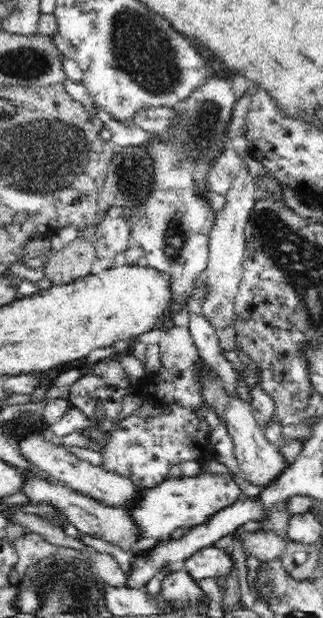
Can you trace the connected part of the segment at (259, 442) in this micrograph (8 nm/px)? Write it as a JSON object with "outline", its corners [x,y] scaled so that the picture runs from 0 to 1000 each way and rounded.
{"outline":[[[666,612],[659,618],[647,620],[641,633],[635,633],[635,647],[644,655],[669,655],[669,667],[684,676],[697,676],[697,683],[712,699],[721,715],[728,717],[724,735],[734,743],[740,761],[746,761],[746,772],[759,778],[771,778],[777,785],[805,788],[811,793],[833,791],[833,788],[851,788],[864,782],[864,775],[876,775],[876,769],[895,762],[901,744],[882,743],[876,733],[864,730],[858,720],[845,720],[827,707],[820,707],[820,693],[808,691],[789,681],[780,659],[759,650],[746,650],[740,644],[712,646],[703,644],[703,638],[678,623],[675,612]]]}

